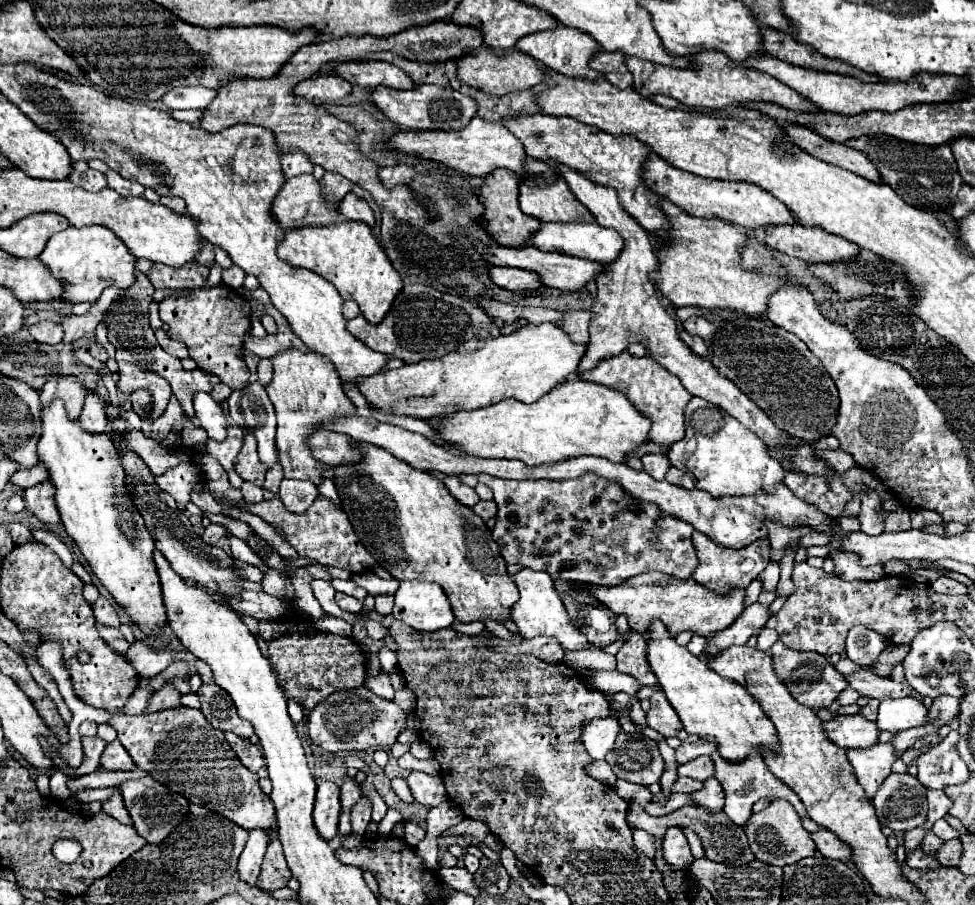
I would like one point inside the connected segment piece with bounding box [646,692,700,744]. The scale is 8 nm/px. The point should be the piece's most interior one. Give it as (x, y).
(662, 717)

